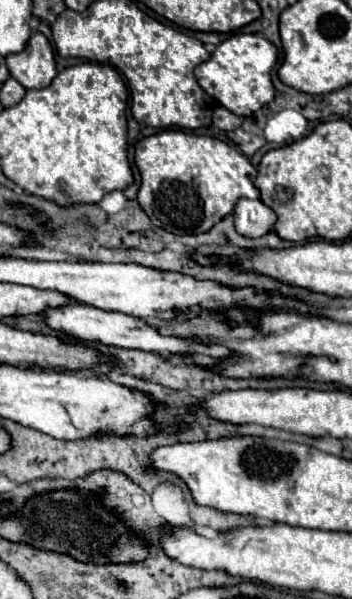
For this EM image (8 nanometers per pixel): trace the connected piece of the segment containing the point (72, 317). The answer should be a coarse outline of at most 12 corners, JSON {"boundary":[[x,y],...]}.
{"boundary":[[82,304],[40,314],[80,342],[224,358],[224,346],[160,336],[150,324]]}

